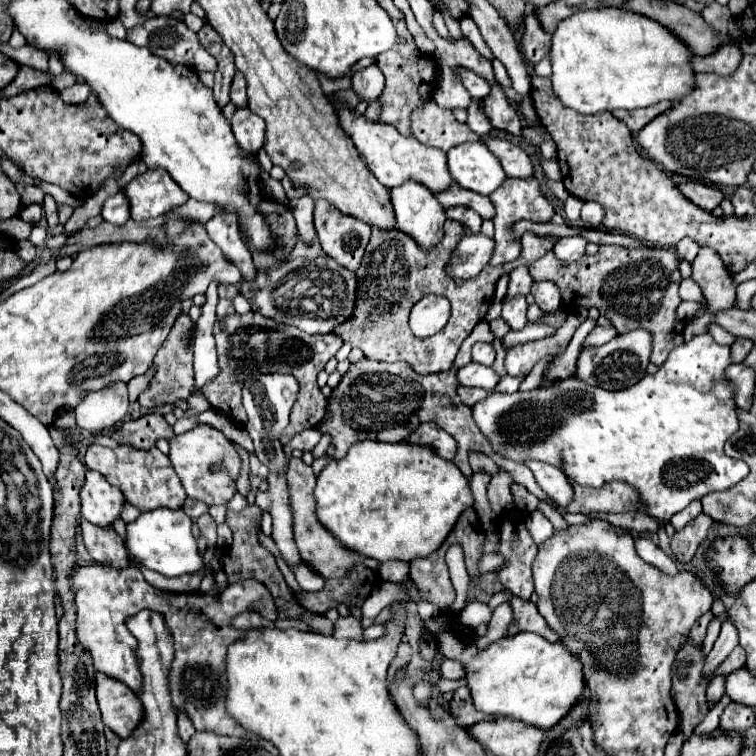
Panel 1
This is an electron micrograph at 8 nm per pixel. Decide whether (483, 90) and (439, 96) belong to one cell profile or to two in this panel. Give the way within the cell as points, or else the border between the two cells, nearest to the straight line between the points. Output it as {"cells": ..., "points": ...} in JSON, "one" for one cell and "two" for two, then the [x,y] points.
{"cells":"two","points":[[459,67],[458,72],[460,75],[460,80],[463,80],[464,88],[467,88],[467,91],[471,94],[472,98]]}

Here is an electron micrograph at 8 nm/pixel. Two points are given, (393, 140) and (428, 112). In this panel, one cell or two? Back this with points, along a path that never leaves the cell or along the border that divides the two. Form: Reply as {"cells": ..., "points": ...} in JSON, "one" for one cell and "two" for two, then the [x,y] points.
{"cells":"two","points":[[411,136],[415,136],[415,139],[417,139],[417,141],[420,141],[425,145],[429,145],[429,147],[437,148],[441,151],[446,152]]}

